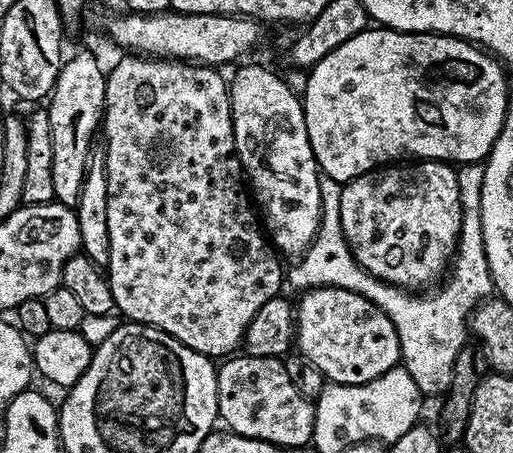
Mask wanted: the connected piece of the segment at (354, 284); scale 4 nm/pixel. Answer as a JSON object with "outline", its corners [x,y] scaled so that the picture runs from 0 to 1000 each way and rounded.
{"outline":[[[930,358],[924,362],[899,362],[889,371],[889,391],[893,393],[893,437],[897,439],[897,453],[901,455],[901,490],[897,492],[897,514],[889,521],[889,554],[877,576],[877,598],[871,603],[869,620],[873,629],[867,631],[860,645],[850,645],[844,653],[827,653],[821,662],[809,662],[809,651],[797,649],[786,636],[774,636],[770,627],[756,627],[749,618],[737,618],[733,611],[723,609],[702,581],[690,570],[690,561],[678,550],[678,536],[671,523],[671,510],[667,508],[667,481],[663,479],[663,417],[667,413],[665,400],[643,393],[635,386],[626,386],[624,393],[624,497],[616,510],[616,521],[608,530],[608,539],[593,556],[593,563],[583,567],[575,576],[577,592],[559,594],[558,618],[571,627],[573,634],[585,636],[583,640],[598,640],[602,636],[665,636],[667,640],[682,640],[690,649],[706,649],[706,658],[713,658],[729,675],[737,675],[749,687],[760,702],[760,711],[768,711],[768,728],[776,728],[776,755],[780,757],[780,790],[784,808],[799,826],[799,834],[807,834],[807,845],[813,848],[821,876],[834,879],[834,874],[852,874],[852,879],[864,876],[871,865],[875,852],[879,852],[879,828],[885,826],[885,804],[893,792],[893,781],[914,757],[916,751],[916,709],[920,704],[920,689],[936,673],[943,662],[953,660],[961,651],[963,638],[959,634],[959,607],[955,605],[955,578],[947,578],[947,543],[943,541],[943,528],[940,525],[940,411],[943,408],[943,362]]]}

